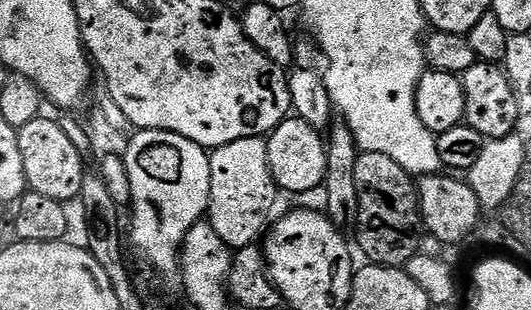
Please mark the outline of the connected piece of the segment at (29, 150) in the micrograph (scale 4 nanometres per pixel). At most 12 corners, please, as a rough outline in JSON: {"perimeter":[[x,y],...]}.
{"perimeter":[[42,117],[17,132],[28,190],[80,196],[86,160]]}

